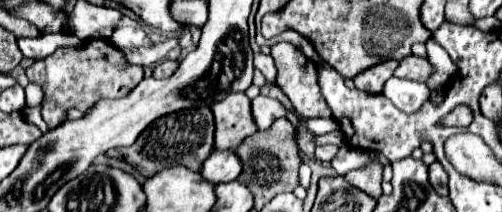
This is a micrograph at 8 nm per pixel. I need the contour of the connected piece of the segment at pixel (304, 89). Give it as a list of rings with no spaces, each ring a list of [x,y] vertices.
[[[287,42],[271,46],[271,56],[277,66],[275,84],[289,96],[293,108],[305,118],[330,118],[332,116],[331,108],[327,106],[327,102],[319,90],[319,82],[317,82],[317,64],[311,62],[309,58],[305,58],[303,52],[299,52],[295,46],[291,46]]]

